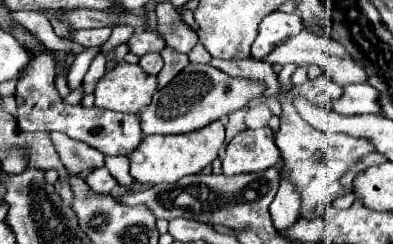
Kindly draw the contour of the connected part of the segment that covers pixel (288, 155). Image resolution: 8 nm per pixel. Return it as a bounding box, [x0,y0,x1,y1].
[275,100,373,218]

